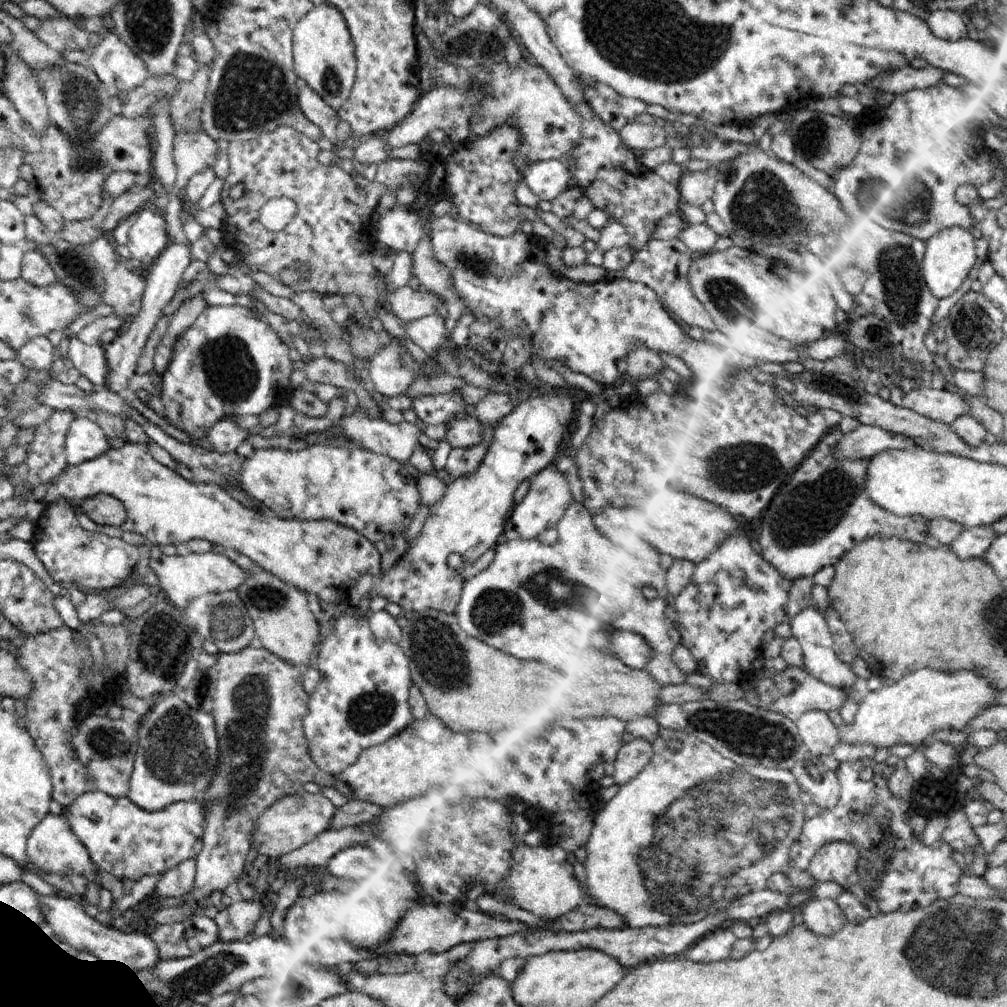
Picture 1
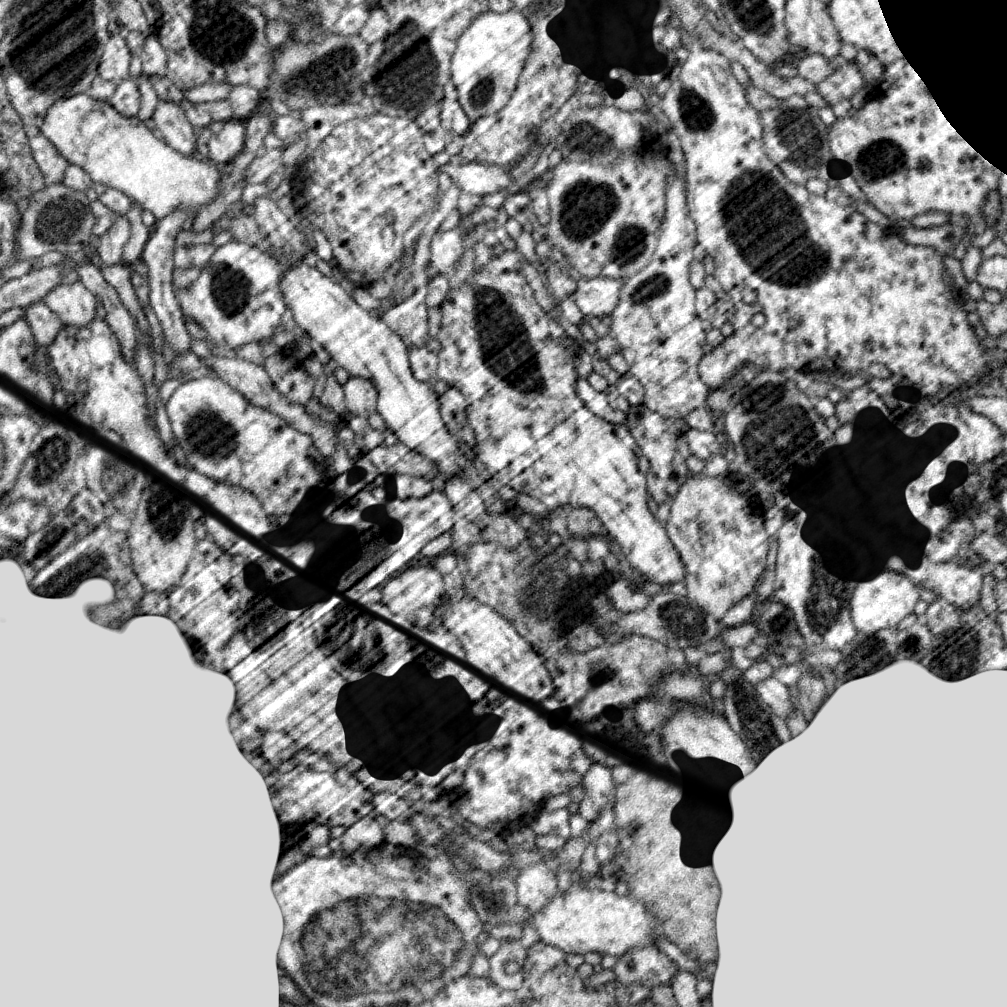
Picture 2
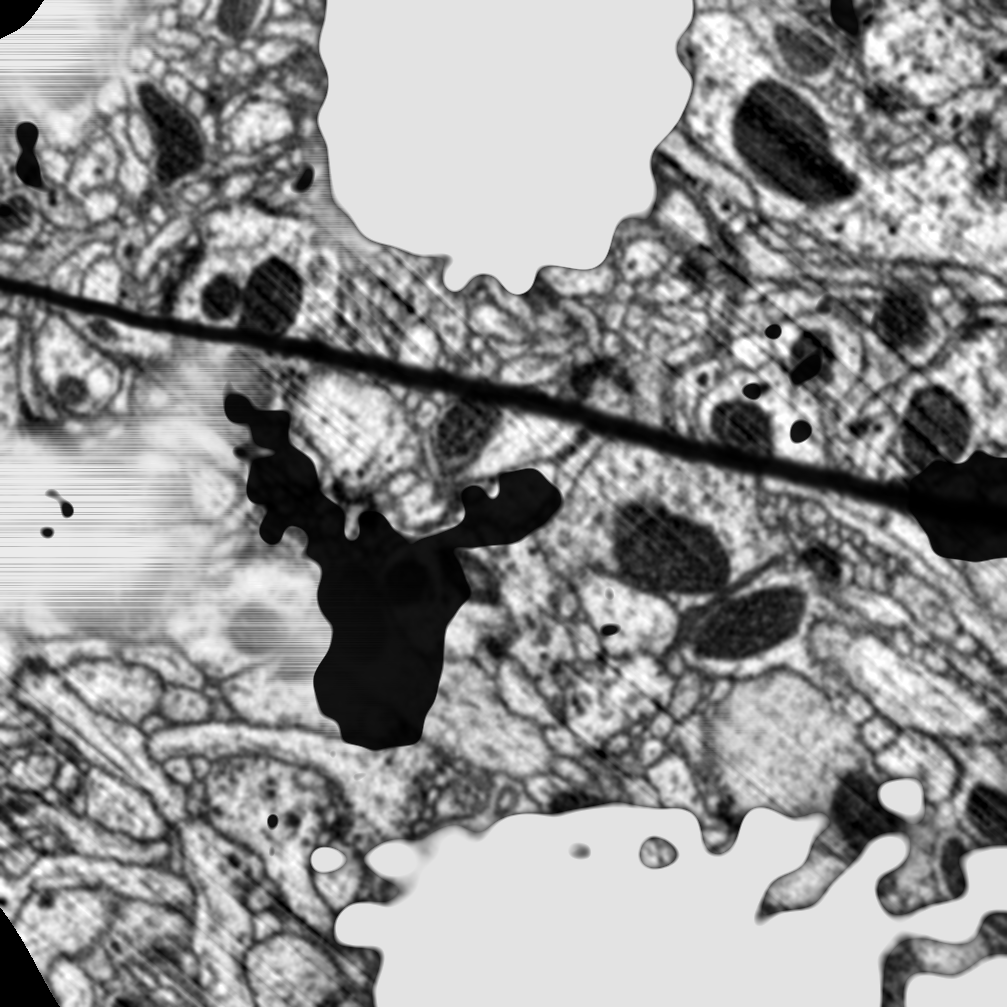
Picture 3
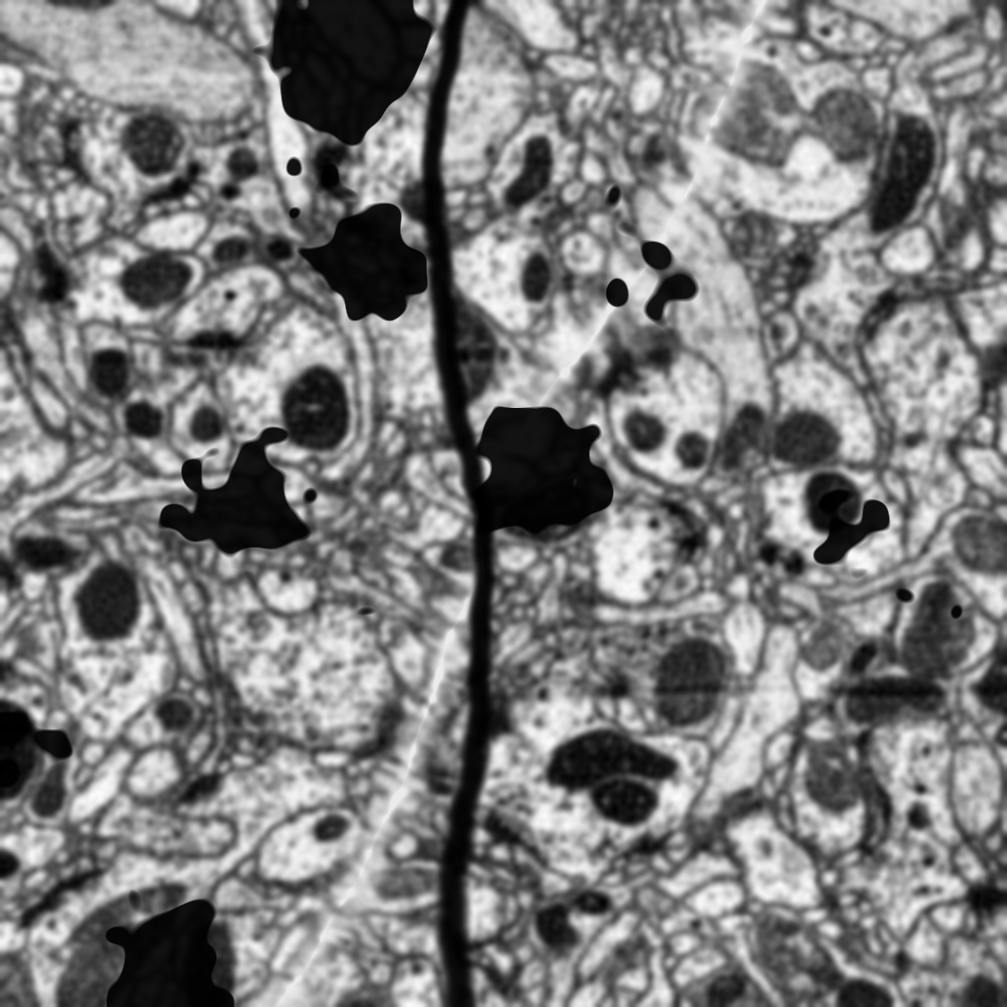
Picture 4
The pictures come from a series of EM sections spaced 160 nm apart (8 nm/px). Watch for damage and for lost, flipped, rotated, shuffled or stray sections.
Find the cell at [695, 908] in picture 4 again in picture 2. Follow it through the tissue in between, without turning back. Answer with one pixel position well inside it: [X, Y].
[73, 305]

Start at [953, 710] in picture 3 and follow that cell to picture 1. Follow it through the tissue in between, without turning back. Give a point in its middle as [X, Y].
[919, 481]

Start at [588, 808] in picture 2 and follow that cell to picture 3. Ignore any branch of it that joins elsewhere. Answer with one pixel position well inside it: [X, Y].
[672, 779]

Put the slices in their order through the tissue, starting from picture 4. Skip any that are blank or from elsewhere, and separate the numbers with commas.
4, 3, 1, 2

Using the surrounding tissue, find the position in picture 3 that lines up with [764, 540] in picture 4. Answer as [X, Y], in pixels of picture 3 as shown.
[282, 556]

